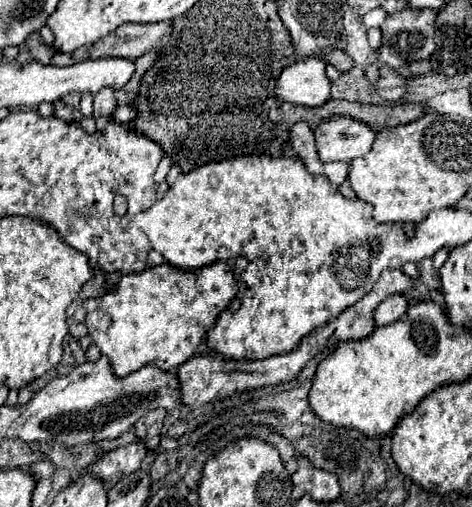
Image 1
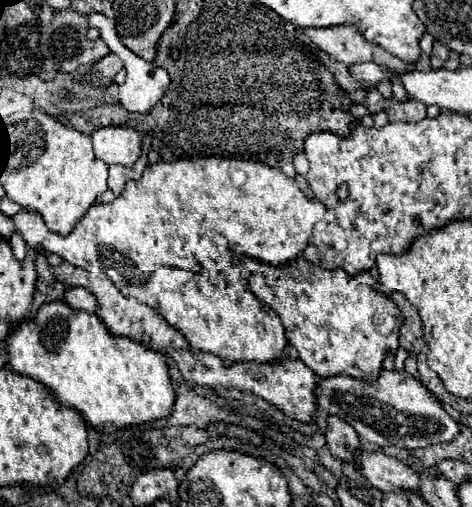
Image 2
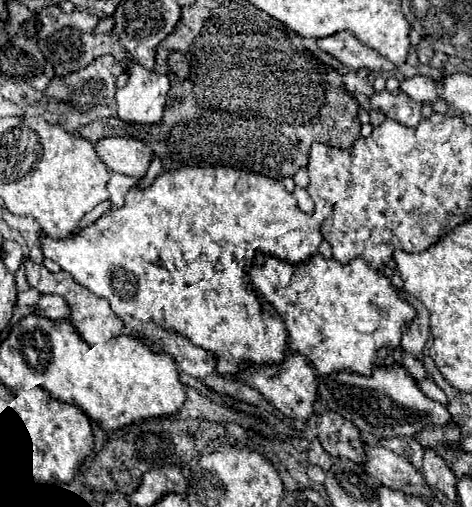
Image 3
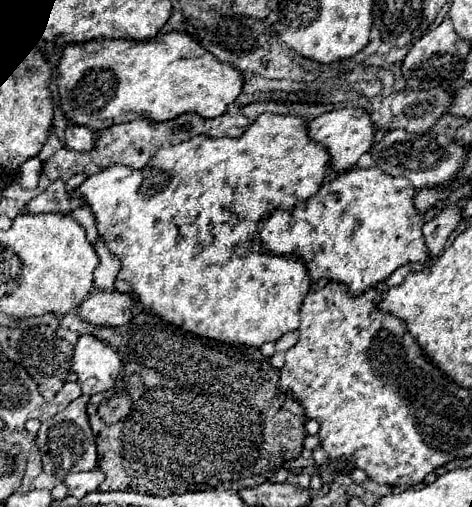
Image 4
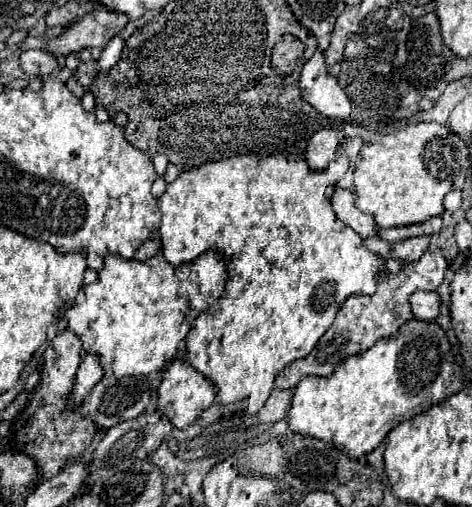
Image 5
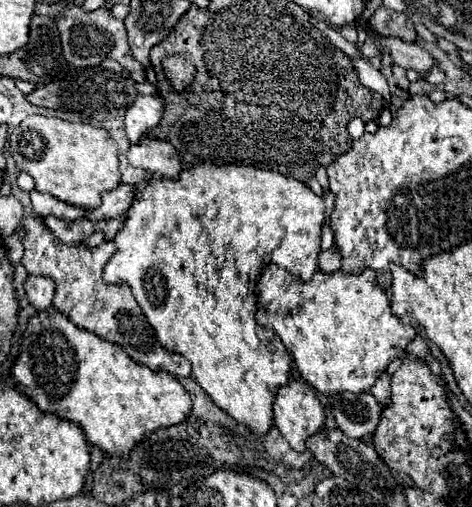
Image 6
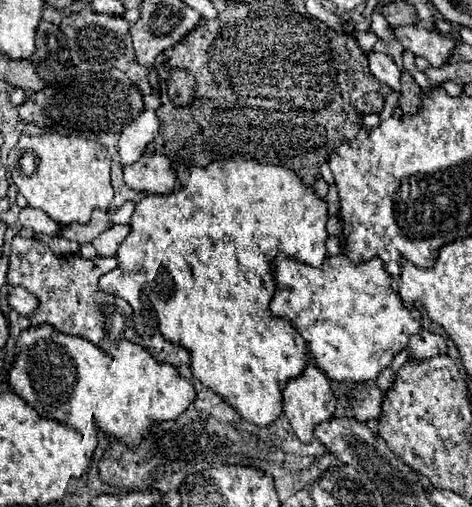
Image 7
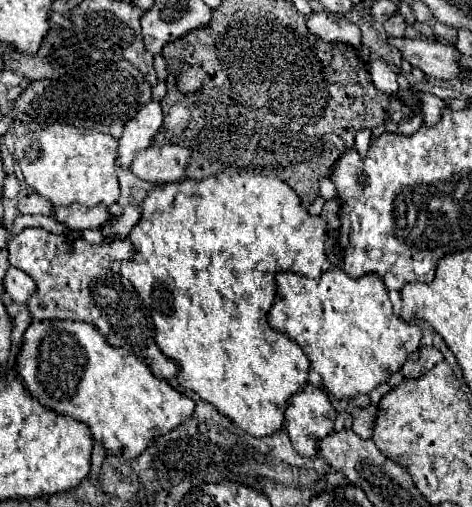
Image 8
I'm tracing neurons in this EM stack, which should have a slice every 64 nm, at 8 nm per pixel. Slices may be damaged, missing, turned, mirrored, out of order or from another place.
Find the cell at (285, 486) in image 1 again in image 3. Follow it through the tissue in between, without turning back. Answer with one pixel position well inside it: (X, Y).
(239, 489)

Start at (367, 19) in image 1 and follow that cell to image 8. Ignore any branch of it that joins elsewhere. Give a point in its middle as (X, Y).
(138, 134)

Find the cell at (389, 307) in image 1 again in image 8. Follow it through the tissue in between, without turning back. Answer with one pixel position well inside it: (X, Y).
(20, 287)

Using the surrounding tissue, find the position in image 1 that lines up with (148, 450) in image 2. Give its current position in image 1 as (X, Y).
(325, 451)

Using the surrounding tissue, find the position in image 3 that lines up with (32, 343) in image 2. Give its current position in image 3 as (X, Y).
(14, 353)

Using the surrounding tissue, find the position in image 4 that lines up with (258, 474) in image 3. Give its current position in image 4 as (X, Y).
(340, 46)

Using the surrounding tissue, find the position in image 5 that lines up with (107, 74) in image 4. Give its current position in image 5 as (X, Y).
(415, 379)

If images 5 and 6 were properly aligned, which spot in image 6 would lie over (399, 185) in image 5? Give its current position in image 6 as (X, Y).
(74, 168)

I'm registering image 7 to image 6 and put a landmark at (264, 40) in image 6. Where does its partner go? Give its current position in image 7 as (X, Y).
(270, 30)

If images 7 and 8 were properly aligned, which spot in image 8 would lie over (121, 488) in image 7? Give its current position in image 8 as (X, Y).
(117, 499)

